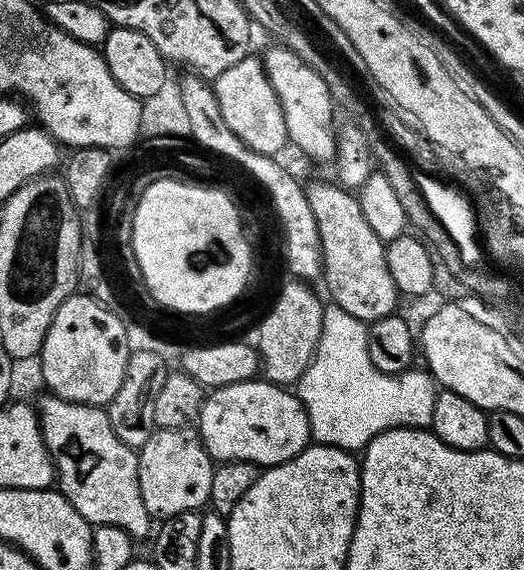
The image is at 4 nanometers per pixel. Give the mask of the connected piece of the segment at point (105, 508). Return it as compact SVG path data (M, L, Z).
M45 395L36 403L38 424L54 459L56 484L62 495L90 525L120 526L135 542L142 542L146 535L147 539L152 532L152 517L140 494L137 451L116 438L105 407Z

